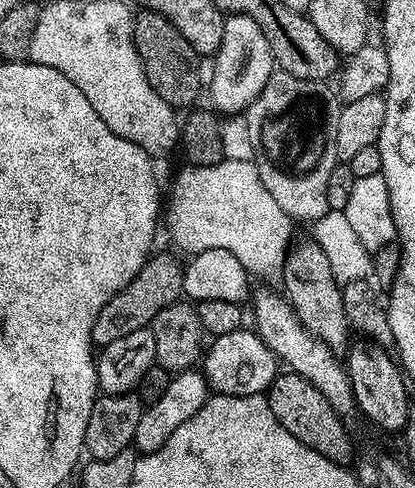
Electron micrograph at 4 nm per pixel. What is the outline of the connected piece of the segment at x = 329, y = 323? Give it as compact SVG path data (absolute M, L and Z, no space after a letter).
M299 242L286 254L285 266L279 275L285 298L291 304L295 316L299 316L301 323L315 337L323 340L323 344L327 344L334 352L344 351L351 342L351 327L347 312L343 312L341 286L331 272L331 260L327 260L327 252L323 252L318 242Z

